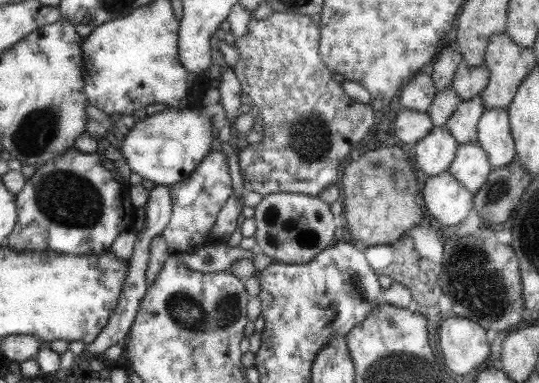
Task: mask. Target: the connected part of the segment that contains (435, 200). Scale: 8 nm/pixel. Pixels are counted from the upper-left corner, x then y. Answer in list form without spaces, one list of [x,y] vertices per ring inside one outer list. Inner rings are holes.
[[[448,170],[428,177],[422,195],[428,215],[442,225],[460,223],[473,208],[473,193],[466,191]]]

